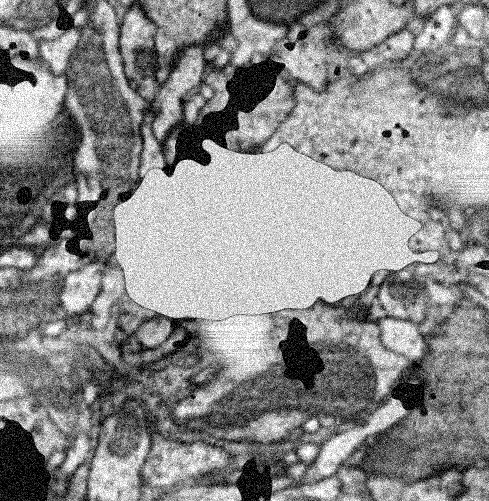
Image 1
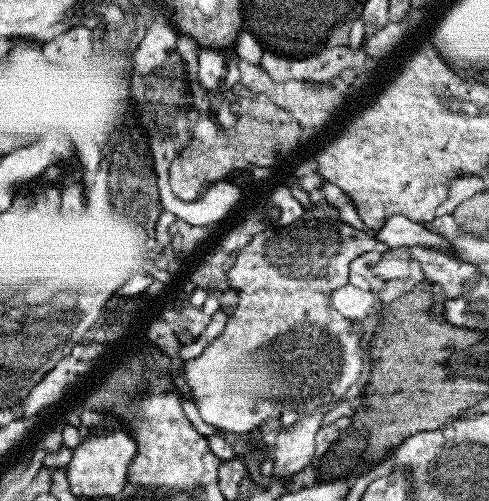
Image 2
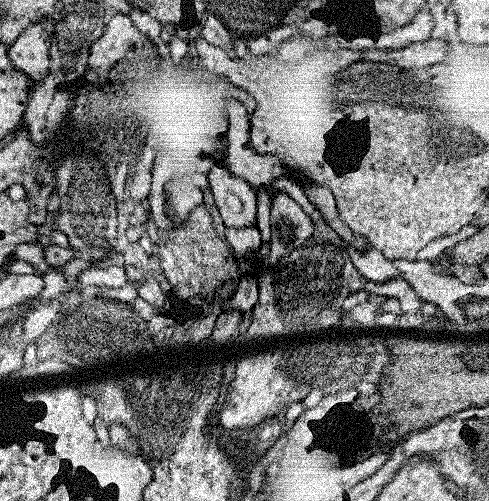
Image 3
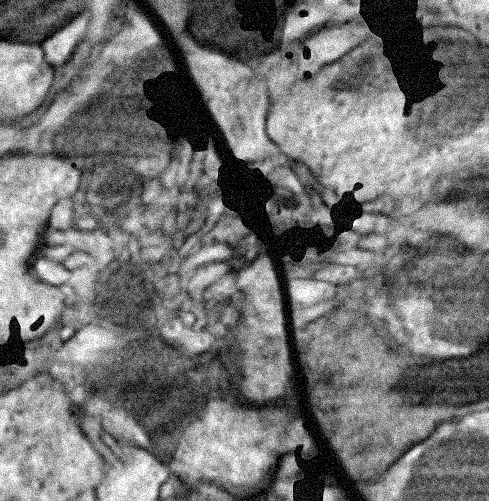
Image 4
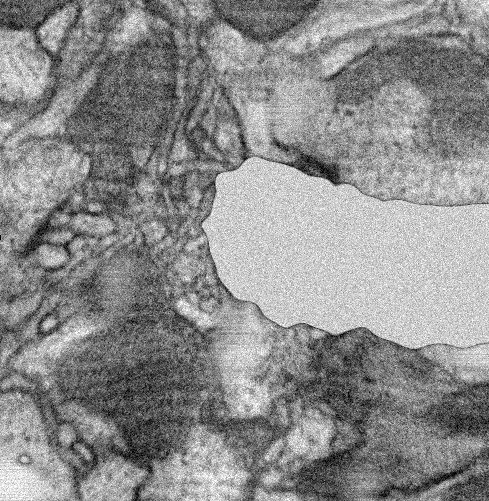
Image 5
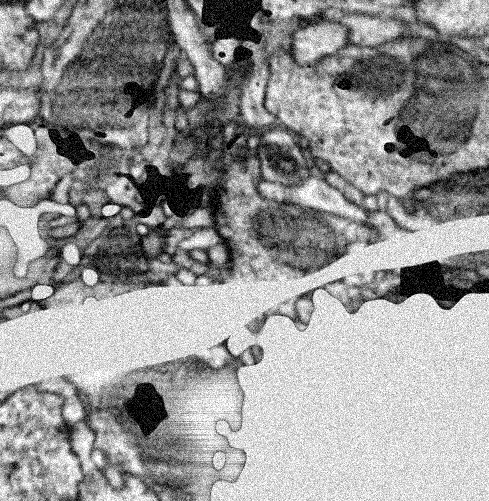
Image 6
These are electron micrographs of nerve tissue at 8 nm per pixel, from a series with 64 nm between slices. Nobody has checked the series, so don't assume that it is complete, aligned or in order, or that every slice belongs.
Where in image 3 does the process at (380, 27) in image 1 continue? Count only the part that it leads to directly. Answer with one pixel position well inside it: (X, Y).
(389, 11)

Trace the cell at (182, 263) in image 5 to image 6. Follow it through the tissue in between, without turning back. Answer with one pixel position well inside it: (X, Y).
(152, 240)

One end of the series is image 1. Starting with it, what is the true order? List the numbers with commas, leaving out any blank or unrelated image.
1, 2, 3, 5, 4, 6

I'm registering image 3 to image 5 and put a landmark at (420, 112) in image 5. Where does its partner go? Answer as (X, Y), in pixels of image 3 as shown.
(396, 135)

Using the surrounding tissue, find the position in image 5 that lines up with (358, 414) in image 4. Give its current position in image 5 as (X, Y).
(382, 432)

